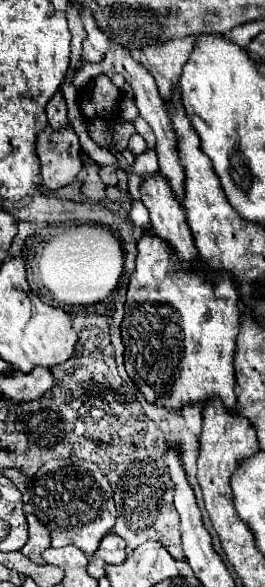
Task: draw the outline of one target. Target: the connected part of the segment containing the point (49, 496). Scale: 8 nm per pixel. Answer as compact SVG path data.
M63 459L49 461L39 467L29 485L29 505L33 507L35 517L49 529L51 547L75 545L87 557L91 557L101 539L115 525L115 503L113 489L101 469L91 461L81 459Z

